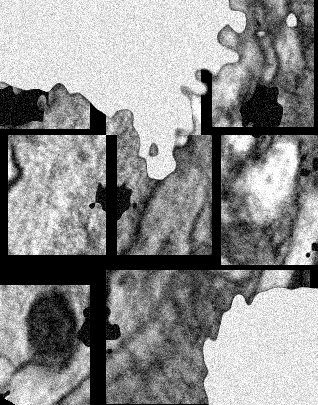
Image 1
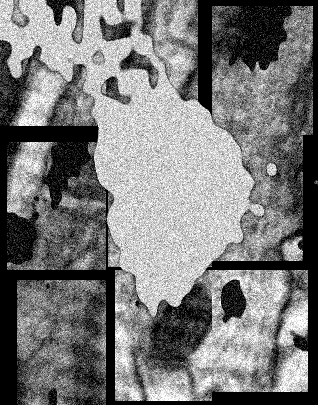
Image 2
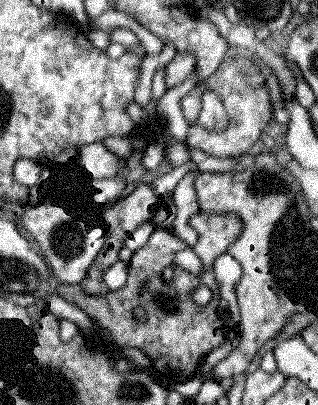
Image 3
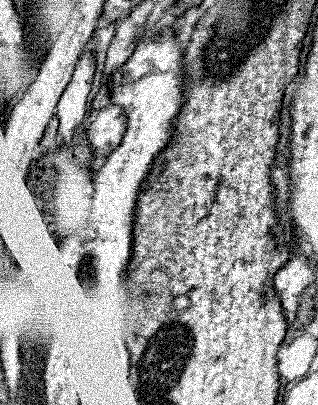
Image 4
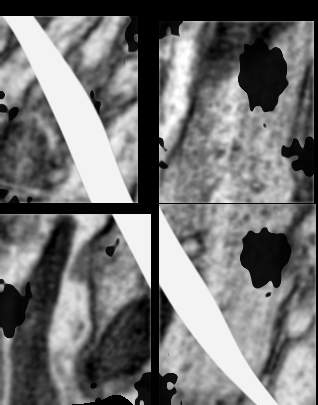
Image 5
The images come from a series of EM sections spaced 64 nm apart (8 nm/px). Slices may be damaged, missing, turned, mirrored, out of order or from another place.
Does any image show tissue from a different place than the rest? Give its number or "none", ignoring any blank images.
3

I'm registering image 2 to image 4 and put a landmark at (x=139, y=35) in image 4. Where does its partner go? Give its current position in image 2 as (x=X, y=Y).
(x=159, y=0)

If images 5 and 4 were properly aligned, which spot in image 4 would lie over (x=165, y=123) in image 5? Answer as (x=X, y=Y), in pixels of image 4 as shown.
(x=133, y=163)

